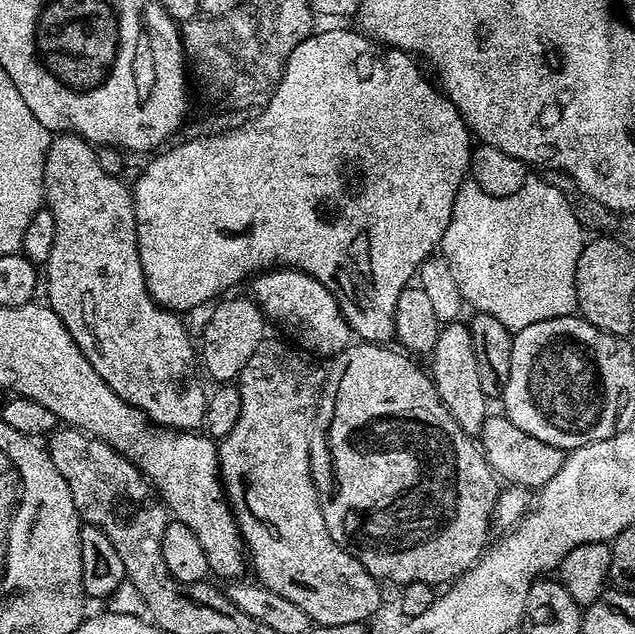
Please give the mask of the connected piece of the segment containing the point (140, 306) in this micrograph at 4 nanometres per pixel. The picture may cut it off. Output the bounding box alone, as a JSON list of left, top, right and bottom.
[43,133,206,430]

